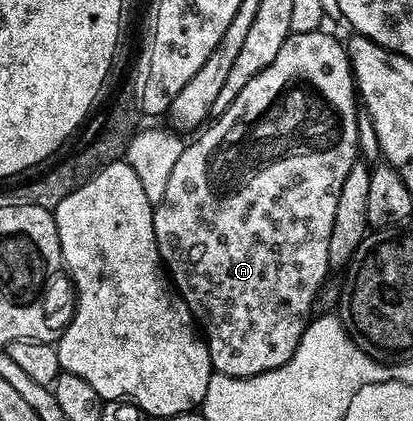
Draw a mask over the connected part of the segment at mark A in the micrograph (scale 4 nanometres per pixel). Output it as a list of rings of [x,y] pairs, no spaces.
[[[323,29],[293,33],[282,44],[278,56],[274,56],[271,64],[266,64],[258,76],[234,96],[234,104],[222,112],[220,118],[205,125],[193,142],[185,145],[182,156],[178,156],[178,164],[174,164],[174,172],[170,172],[170,180],[166,183],[166,196],[155,203],[152,211],[154,220],[154,236],[158,244],[160,261],[167,277],[192,309],[202,331],[210,352],[212,369],[217,374],[234,376],[235,378],[252,378],[262,372],[270,372],[290,356],[298,348],[298,340],[307,329],[313,317],[312,305],[317,305],[320,289],[326,285],[327,274],[330,274],[328,253],[330,252],[330,231],[334,228],[334,211],[338,205],[338,192],[342,192],[342,183],[350,173],[350,168],[358,160],[359,134],[356,123],[358,109],[358,91],[352,77],[352,65],[348,62],[348,51],[343,41],[339,42],[332,34],[324,34]]]

